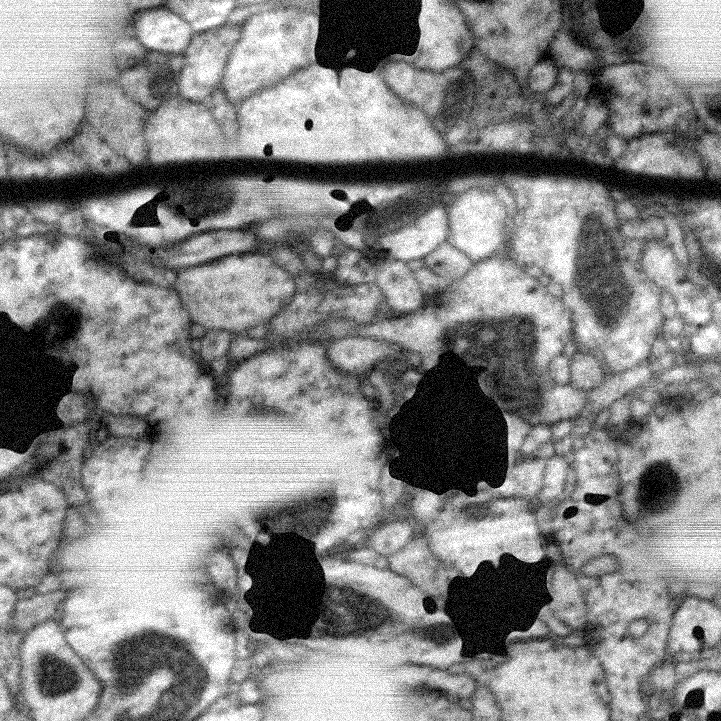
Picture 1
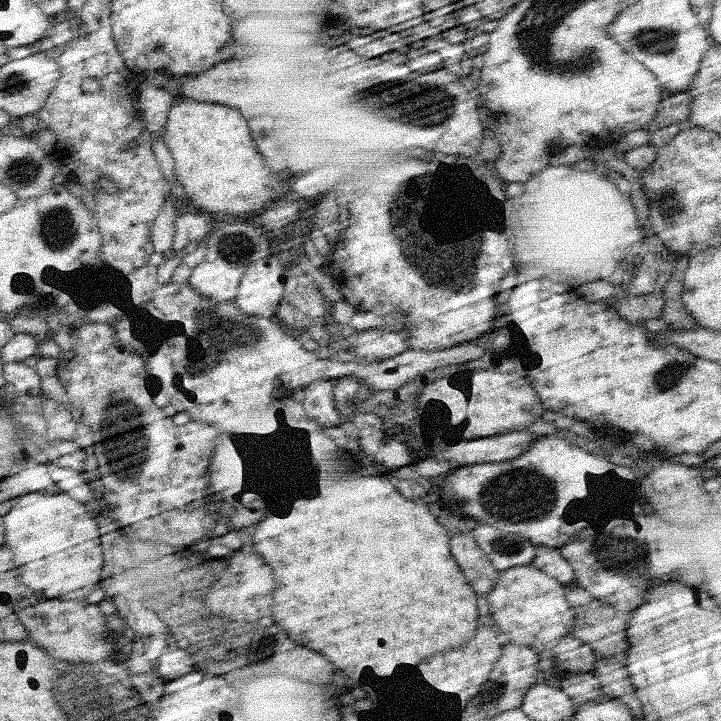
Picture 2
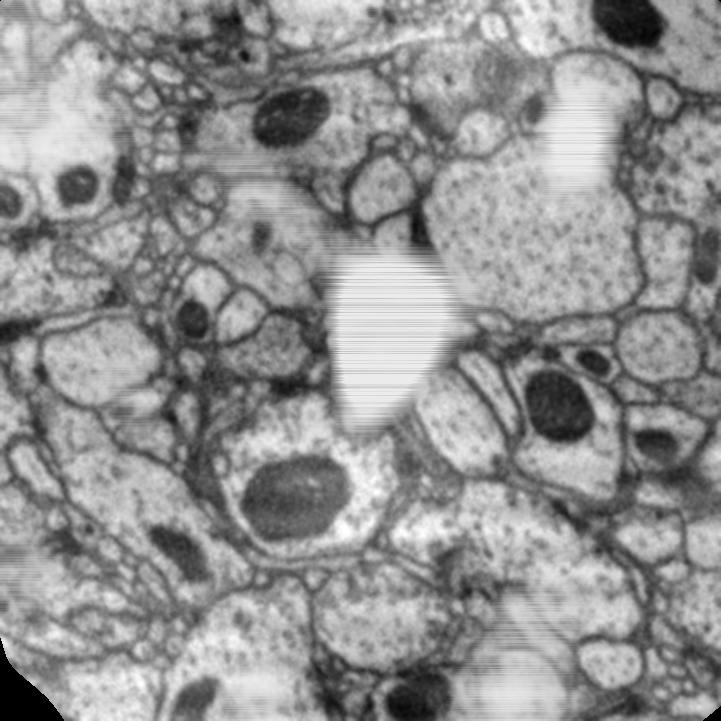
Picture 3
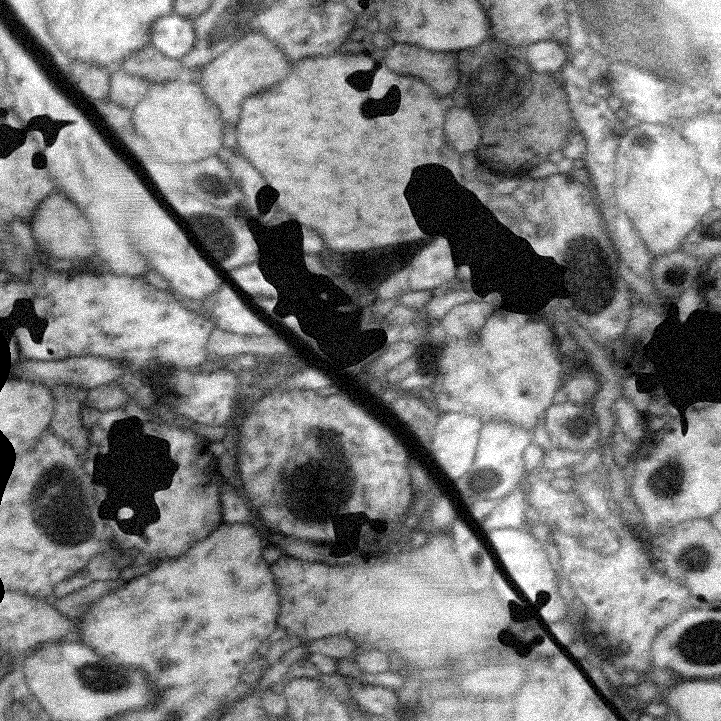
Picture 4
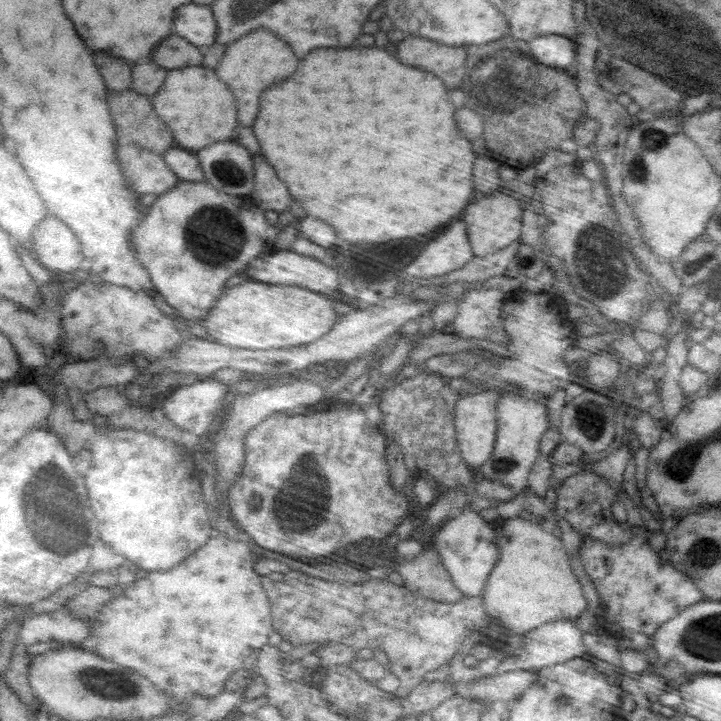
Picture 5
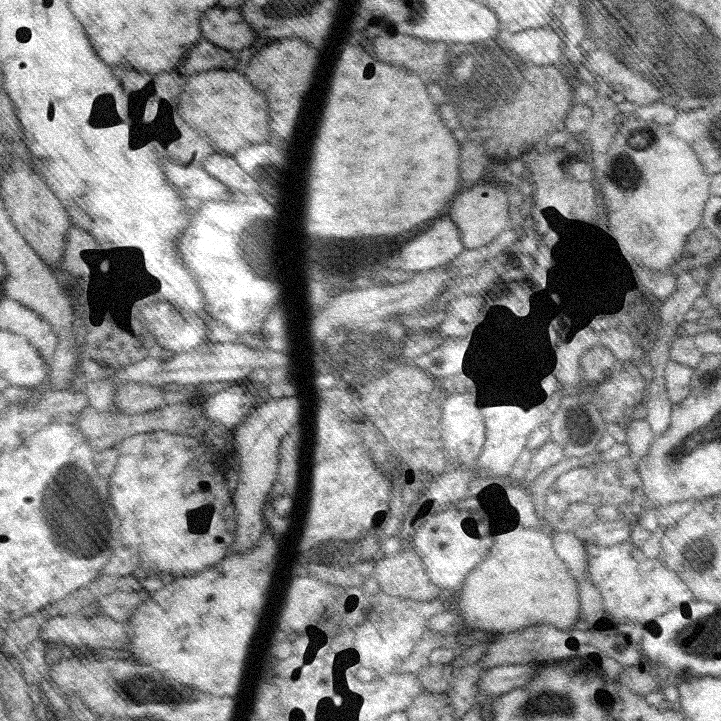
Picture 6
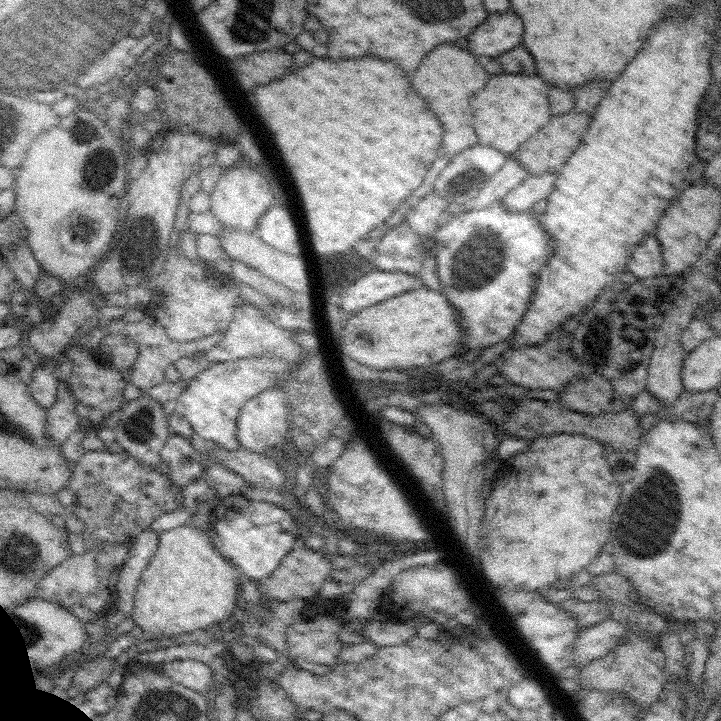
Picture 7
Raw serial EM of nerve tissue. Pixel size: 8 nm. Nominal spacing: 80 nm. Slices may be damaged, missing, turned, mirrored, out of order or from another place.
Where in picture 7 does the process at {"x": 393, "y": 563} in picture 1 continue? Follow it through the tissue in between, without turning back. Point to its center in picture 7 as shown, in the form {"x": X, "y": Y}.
{"x": 300, "y": 574}

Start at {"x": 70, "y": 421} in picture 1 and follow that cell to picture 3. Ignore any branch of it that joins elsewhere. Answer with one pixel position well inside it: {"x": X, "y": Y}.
{"x": 479, "y": 606}

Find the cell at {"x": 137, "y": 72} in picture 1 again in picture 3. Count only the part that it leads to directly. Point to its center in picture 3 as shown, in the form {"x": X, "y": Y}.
{"x": 719, "y": 357}

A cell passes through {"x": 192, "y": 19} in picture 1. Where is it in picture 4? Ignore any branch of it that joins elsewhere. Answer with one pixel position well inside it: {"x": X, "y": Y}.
{"x": 193, "y": 0}

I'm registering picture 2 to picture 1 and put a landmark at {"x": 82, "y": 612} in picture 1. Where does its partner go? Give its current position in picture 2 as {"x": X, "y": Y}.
{"x": 641, "y": 105}

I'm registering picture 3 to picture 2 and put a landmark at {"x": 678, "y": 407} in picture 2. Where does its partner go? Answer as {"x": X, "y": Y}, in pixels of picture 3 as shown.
{"x": 584, "y": 589}

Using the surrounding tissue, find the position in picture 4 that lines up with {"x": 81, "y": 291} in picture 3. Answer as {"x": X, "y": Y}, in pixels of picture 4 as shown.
{"x": 572, "y": 551}

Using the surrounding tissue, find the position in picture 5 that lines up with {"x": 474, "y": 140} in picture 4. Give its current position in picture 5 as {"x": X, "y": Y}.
{"x": 481, "y": 134}

